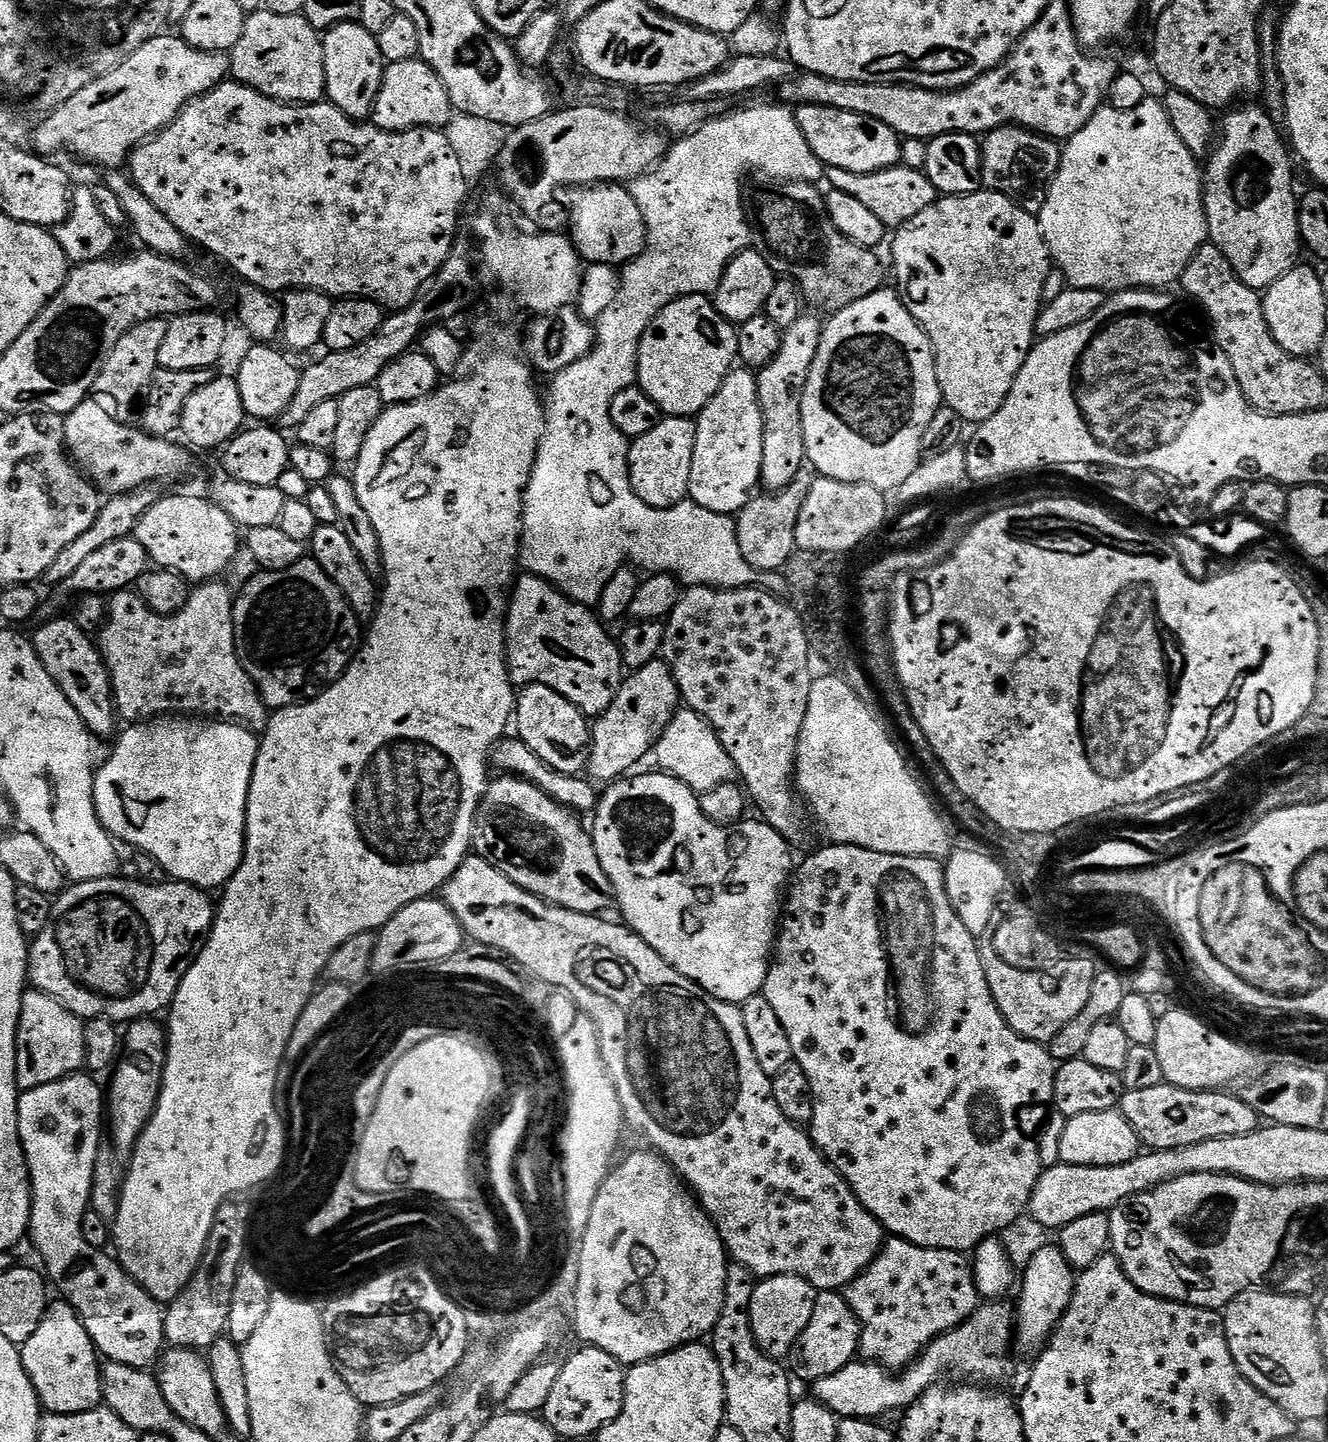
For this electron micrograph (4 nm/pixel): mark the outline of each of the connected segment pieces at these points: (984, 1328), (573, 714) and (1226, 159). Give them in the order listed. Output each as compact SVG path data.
M981 1303L965 1324L928 1343L899 1374L889 1374L879 1364L853 1362L842 1366L838 1374L826 1374L826 1378L815 1381L811 1385L811 1395L837 1418L853 1416L859 1420L875 1421L884 1418L880 1416L887 1412L903 1413L927 1388L941 1383L947 1372L968 1382L1000 1380L1008 1368L1008 1347L1011 1349L1014 1344L1014 1308L1006 1303Z
M525 684L519 689L514 728L520 740L526 742L526 746L530 746L530 750L534 750L534 754L538 754L538 758L556 772L580 774L587 769L592 743L589 717L553 688L541 684Z
M1240 107L1227 113L1224 124L1222 120L1218 139L1207 157L1202 172L1204 209L1211 243L1226 254L1246 286L1266 290L1297 267L1296 255L1302 252L1296 213L1298 192L1292 189L1293 157L1281 129L1276 129L1262 109Z

